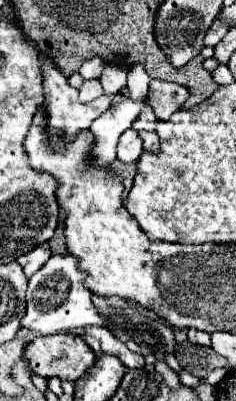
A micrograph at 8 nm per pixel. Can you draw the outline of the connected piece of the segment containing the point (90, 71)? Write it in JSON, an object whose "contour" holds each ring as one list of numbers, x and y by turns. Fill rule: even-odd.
{"contour":[[91,58,91,60,87,60,87,62,81,66,79,74,83,76,83,80,99,78,99,76,101,76,101,72,103,72,103,68,105,68,105,62,103,62,101,58]]}

